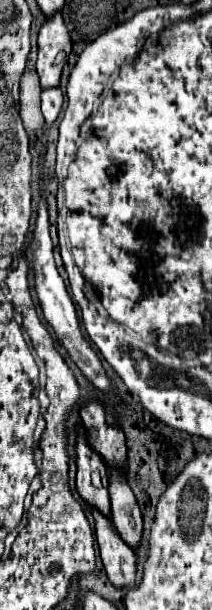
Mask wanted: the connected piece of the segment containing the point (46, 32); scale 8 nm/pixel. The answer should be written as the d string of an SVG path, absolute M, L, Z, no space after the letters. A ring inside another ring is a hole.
M63 16L49 18L39 30L39 56L37 56L37 74L41 78L41 88L59 86L61 70L71 54L69 30L63 22Z

